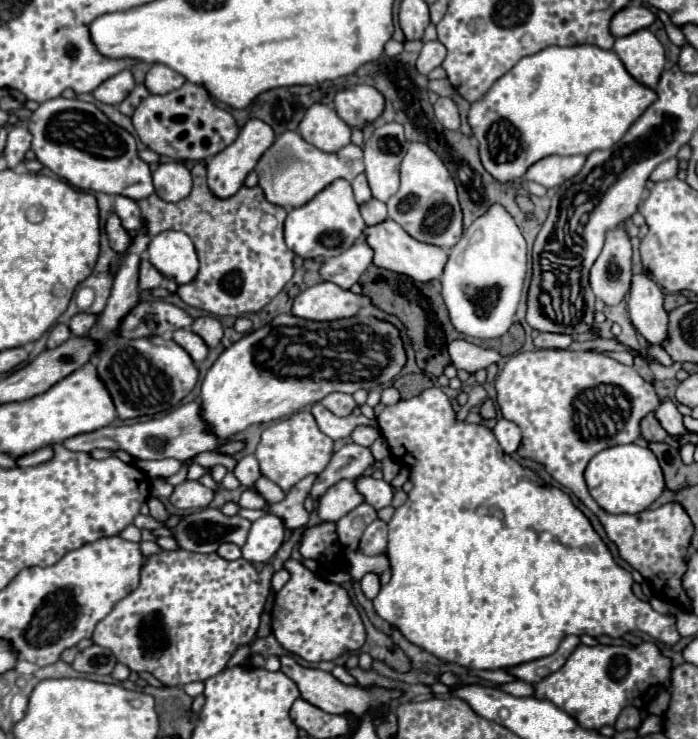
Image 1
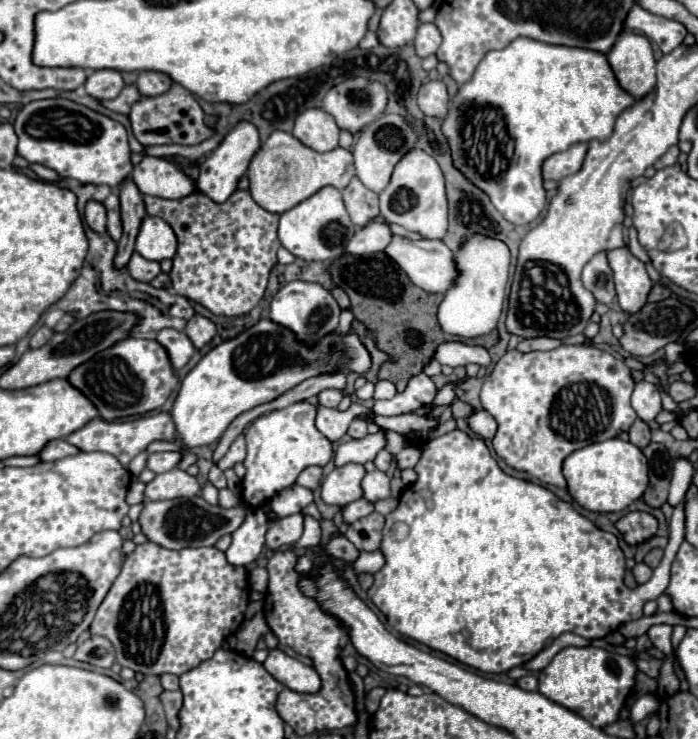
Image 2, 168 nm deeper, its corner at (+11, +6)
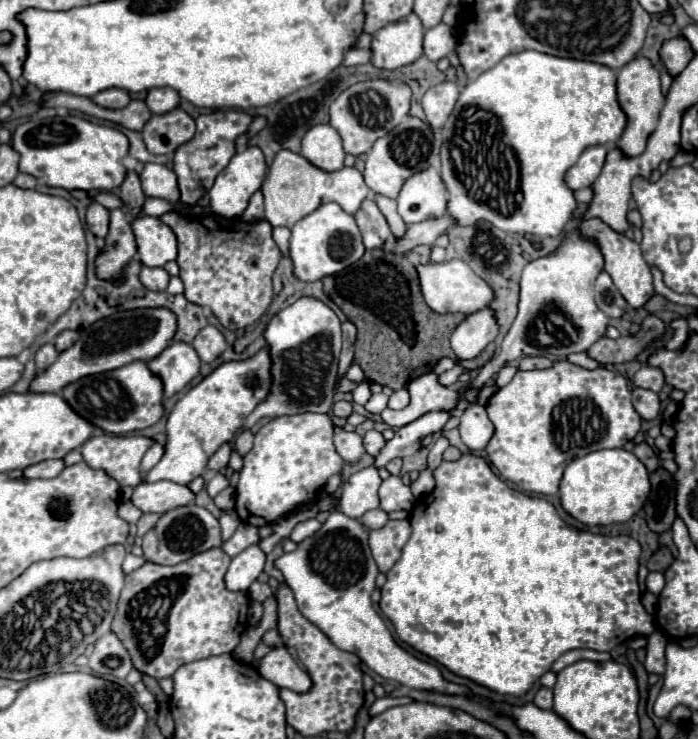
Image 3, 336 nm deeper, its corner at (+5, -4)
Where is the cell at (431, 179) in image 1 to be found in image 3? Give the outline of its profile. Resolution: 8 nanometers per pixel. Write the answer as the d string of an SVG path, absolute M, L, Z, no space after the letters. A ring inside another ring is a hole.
M427 168L411 176L403 184L397 204L399 214L407 224L443 216L447 208L447 190L439 172L435 168Z

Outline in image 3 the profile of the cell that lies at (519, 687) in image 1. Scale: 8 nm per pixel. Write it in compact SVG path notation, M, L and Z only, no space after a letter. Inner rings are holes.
M541 688L535 696L535 704L543 710L551 710L553 708L553 690L551 688Z

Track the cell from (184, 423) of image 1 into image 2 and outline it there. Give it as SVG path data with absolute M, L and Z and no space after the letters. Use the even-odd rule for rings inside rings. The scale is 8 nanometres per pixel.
M159 412L159 414L149 414L137 420L127 420L127 422L107 422L103 418L95 418L89 424L85 424L83 428L79 428L77 432L69 434L65 440L77 448L81 448L83 452L91 452L91 450L99 450L99 452L109 452L113 454L125 468L129 466L129 462L143 452L151 442L155 440L165 440L165 442L173 442L177 436L177 430L173 426L173 418L169 412Z

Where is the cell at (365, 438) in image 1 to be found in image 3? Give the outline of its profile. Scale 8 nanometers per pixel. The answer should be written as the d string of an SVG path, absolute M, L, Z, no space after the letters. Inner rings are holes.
M369 430L369 432L365 434L365 438L363 438L363 444L365 444L367 454L377 456L377 454L381 452L383 444L385 444L385 438L383 438L383 434L377 432L377 430Z

